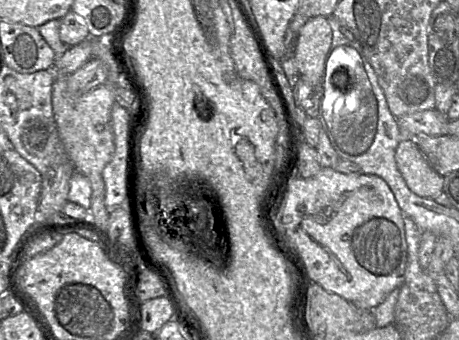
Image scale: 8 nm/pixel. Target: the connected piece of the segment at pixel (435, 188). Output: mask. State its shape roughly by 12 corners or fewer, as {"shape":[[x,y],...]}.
{"shape":[[414,139],[398,143],[395,161],[412,192],[433,198],[443,176]]}

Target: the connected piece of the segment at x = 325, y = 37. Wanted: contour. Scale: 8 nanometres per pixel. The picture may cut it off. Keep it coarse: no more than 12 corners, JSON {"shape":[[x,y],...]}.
{"shape":[[310,18],[294,44],[299,77],[323,83],[332,29]]}

